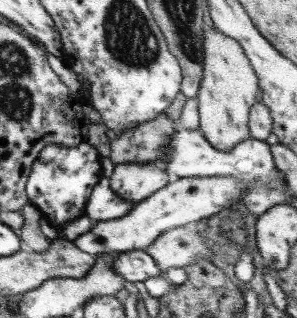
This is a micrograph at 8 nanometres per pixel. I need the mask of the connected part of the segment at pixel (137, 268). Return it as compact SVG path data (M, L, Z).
M144 249L116 253L114 271L129 282L143 282L154 276L165 276L163 272L160 272L156 260Z

